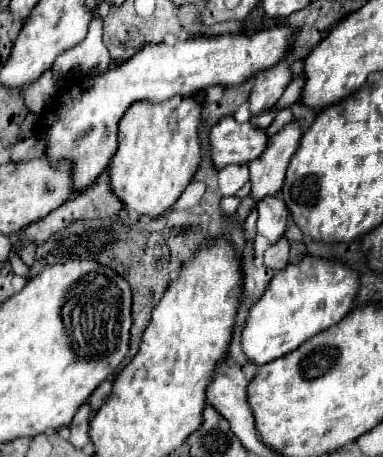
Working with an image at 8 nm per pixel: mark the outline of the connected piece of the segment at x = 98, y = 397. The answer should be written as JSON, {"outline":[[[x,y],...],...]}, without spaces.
{"outline":[[[107,378],[107,380],[89,396],[89,404],[91,404],[91,410],[93,410],[93,412],[97,412],[97,410],[107,402],[107,398],[111,396],[111,390],[113,390],[113,380]]]}

